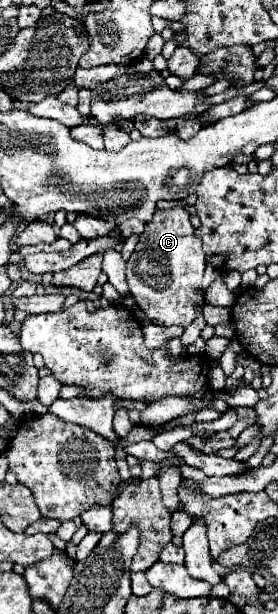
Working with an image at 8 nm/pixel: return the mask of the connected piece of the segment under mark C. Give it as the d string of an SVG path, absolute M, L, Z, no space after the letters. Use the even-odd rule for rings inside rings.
M182 205L156 209L154 219L146 225L136 251L128 259L126 281L130 295L154 325L188 327L202 311L204 291L200 283L206 267L206 255L202 251L202 241L194 237L194 227L188 217L190 215Z

